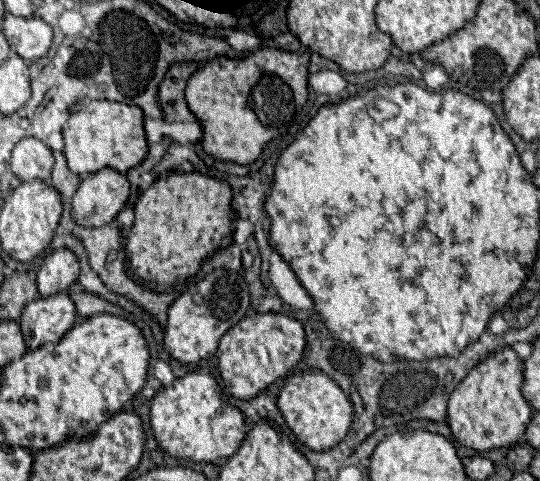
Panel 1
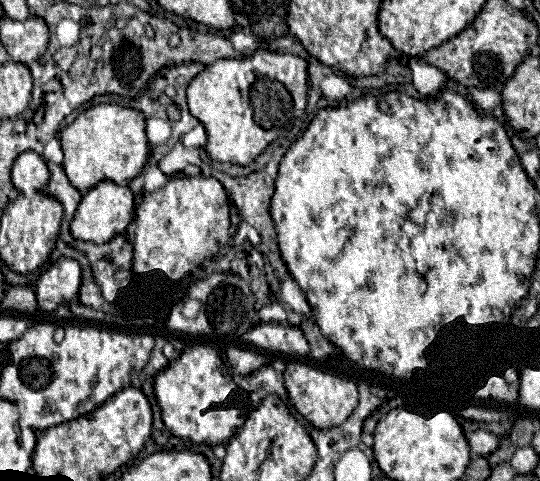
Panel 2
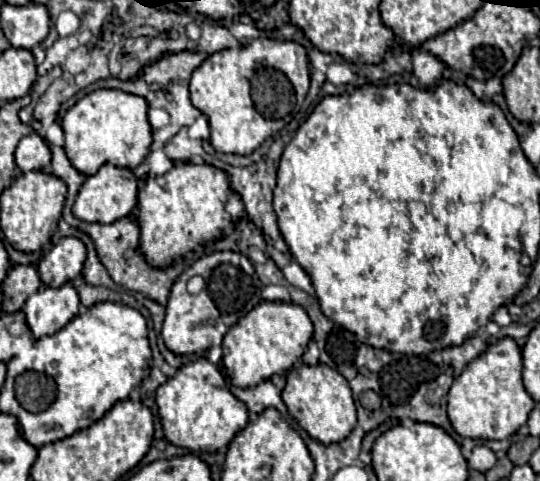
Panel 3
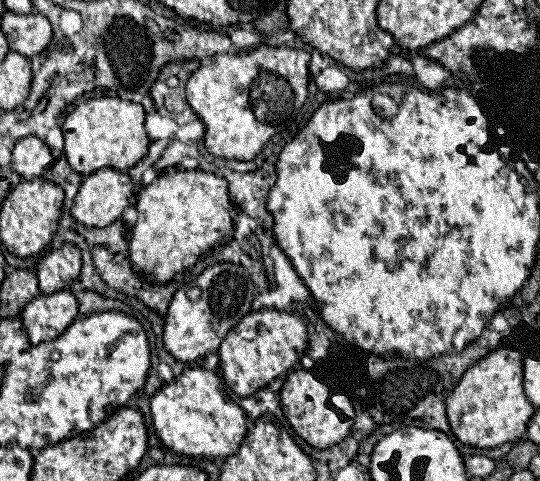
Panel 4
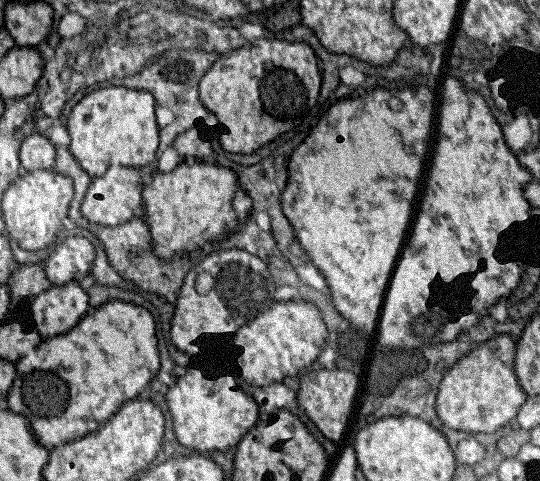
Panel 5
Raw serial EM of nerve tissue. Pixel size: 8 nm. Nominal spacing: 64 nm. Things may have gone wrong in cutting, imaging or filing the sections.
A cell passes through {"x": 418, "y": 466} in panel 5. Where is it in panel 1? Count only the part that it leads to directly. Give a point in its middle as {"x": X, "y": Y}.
{"x": 417, "y": 470}

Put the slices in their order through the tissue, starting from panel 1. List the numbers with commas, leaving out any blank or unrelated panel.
1, 4, 2, 3, 5

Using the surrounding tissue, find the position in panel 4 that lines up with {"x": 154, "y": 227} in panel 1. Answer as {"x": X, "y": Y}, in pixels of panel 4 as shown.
{"x": 154, "y": 227}

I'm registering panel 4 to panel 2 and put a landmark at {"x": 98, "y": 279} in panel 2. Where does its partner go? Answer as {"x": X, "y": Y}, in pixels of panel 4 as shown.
{"x": 100, "y": 261}

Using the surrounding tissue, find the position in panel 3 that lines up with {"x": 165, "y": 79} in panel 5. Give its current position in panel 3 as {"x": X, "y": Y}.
{"x": 158, "y": 77}

